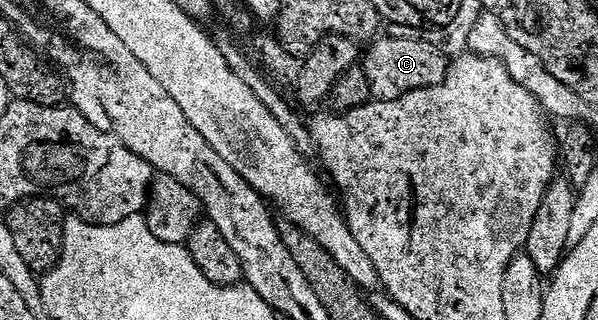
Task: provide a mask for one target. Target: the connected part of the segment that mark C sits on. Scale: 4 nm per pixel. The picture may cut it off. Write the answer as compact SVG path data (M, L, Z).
M386 35L374 39L368 48L369 53L363 56L363 67L375 100L403 98L403 94L411 94L411 90L435 86L443 82L450 65L443 53L423 38L391 38Z

